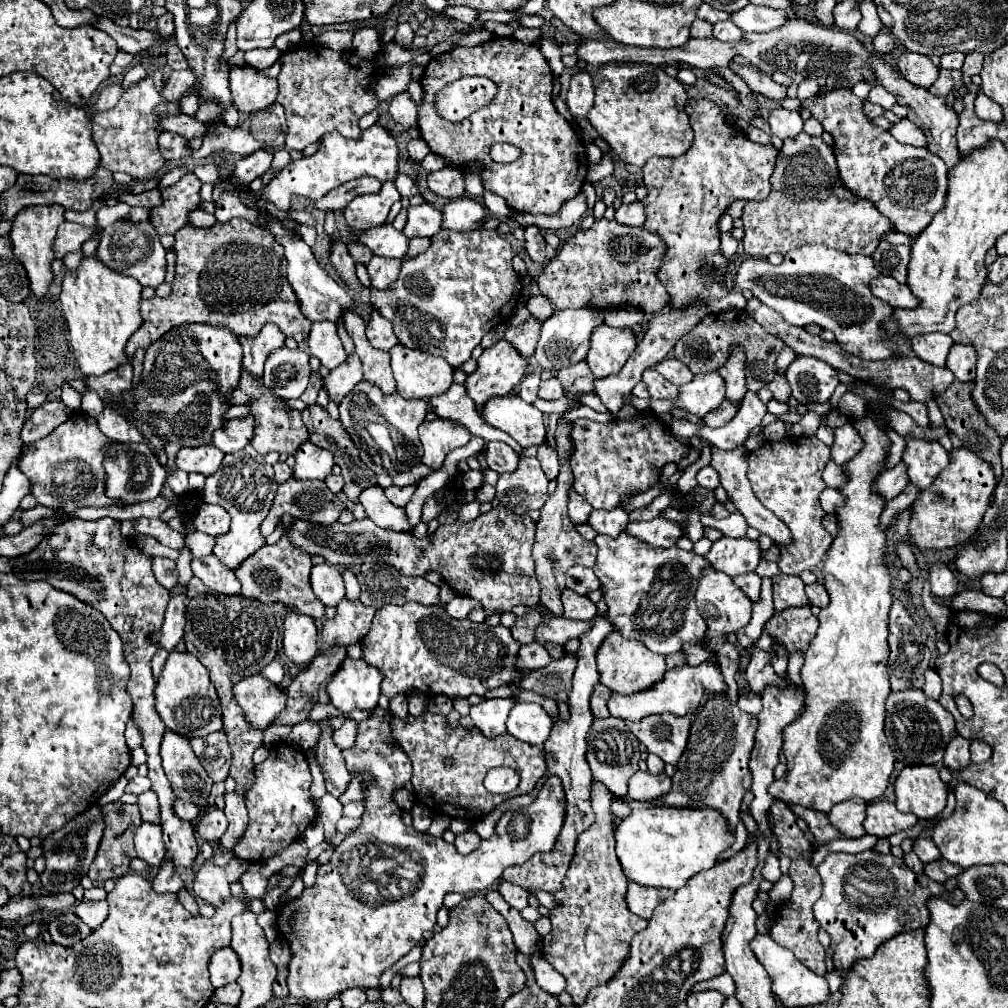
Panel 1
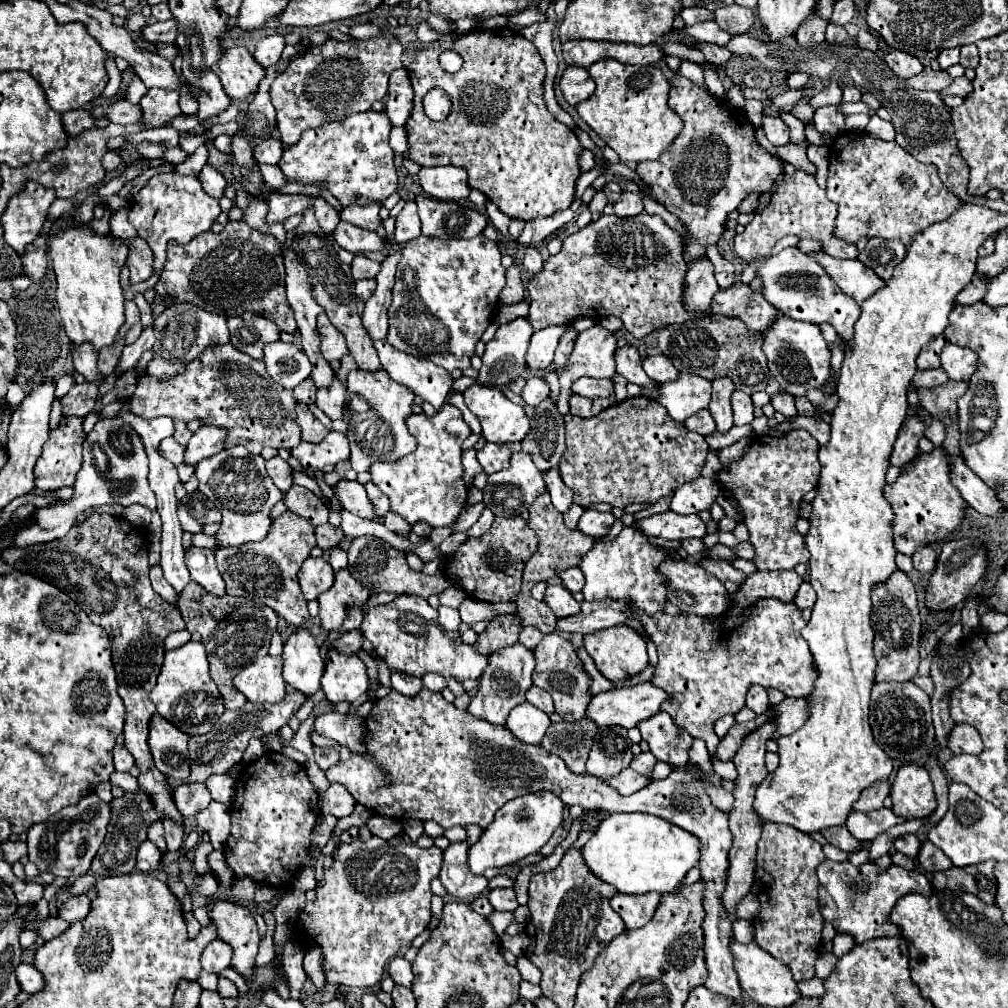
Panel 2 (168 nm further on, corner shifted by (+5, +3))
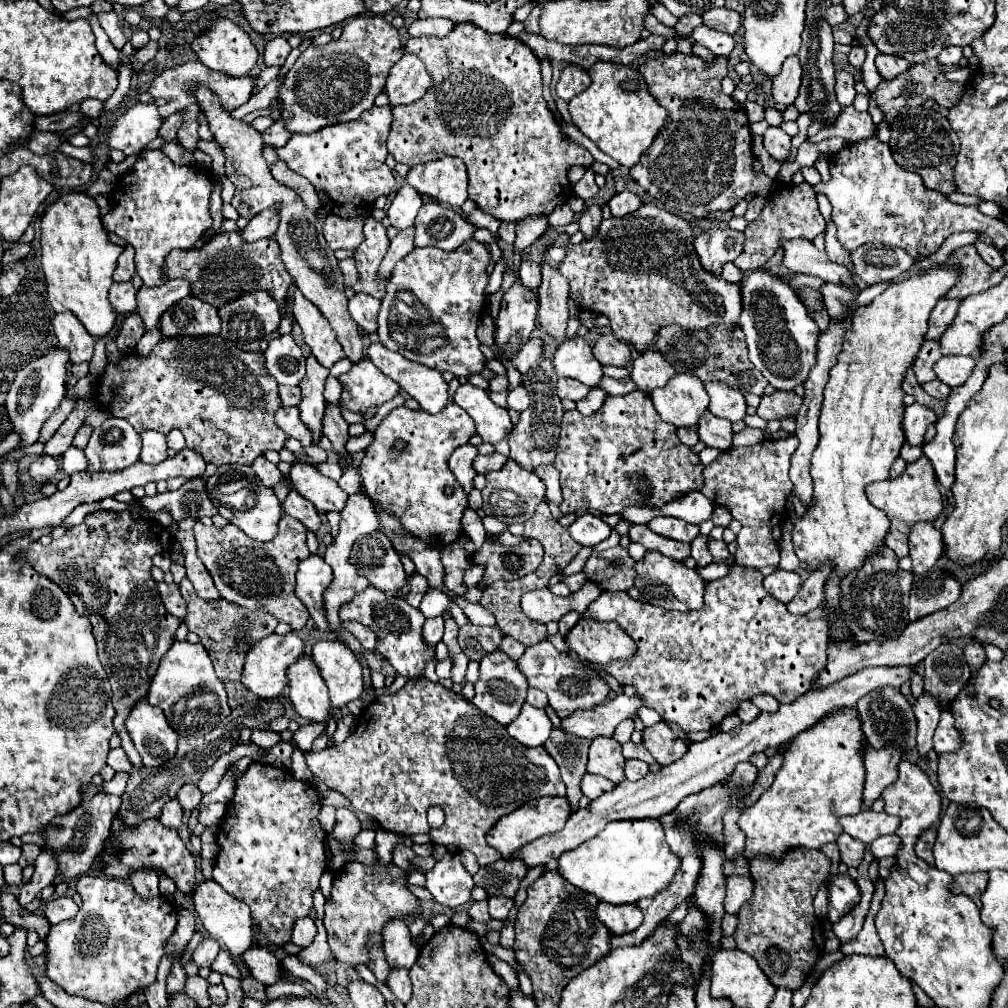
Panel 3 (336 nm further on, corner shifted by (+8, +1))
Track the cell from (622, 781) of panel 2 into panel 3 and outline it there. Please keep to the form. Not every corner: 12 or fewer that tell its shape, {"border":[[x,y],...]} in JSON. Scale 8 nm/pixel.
{"border":[[584,774],[580,788],[590,800],[614,788],[602,776]]}

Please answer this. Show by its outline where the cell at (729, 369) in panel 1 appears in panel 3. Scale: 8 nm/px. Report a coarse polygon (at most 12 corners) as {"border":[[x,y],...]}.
{"border":[[704,412],[698,438],[708,448],[732,446],[732,424]]}

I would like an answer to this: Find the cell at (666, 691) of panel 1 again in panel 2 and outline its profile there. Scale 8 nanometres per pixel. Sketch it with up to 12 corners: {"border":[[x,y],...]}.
{"border":[[651,682],[591,698],[597,726],[623,726],[657,714],[669,694]]}

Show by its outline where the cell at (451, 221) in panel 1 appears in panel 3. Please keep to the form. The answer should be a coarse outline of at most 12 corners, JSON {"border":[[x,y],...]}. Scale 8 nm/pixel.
{"border":[[422,204],[416,246],[454,250],[476,226],[452,206]]}

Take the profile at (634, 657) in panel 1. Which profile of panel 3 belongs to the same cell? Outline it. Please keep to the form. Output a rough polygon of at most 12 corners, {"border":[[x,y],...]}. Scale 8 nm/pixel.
{"border":[[582,618],[564,642],[582,658],[608,664],[636,654],[616,622]]}

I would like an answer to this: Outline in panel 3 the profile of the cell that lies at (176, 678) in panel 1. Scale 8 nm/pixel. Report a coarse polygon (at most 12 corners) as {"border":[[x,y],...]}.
{"border":[[176,640],[146,698],[180,736],[230,714],[202,644]]}

